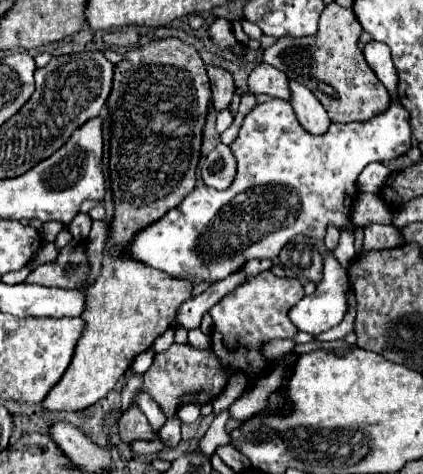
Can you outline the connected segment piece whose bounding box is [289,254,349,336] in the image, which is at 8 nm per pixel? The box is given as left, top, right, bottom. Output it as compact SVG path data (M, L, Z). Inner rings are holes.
M333 254L325 256L325 276L323 280L317 284L317 290L313 296L305 296L301 298L291 310L289 310L289 318L291 322L301 330L301 332L307 332L311 336L319 336L321 332L325 330L331 330L335 328L337 324L341 324L345 312L347 312L347 300L345 300L345 292L349 288L349 280L347 280L347 274L345 270L339 266L339 262L335 260Z

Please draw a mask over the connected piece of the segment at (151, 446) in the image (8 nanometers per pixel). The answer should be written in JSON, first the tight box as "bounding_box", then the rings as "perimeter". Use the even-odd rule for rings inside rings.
{"bounding_box":[133,438,163,454],"perimeter":[[[157,438],[157,440],[153,440],[153,442],[133,442],[133,450],[135,450],[135,454],[155,454],[155,452],[159,452],[163,448],[163,444],[161,444],[161,440]]]}

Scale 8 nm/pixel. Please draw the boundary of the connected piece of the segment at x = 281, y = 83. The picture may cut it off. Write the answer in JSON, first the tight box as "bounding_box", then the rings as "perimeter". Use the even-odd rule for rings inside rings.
{"bounding_box":[249,65,289,100],"perimeter":[[[257,65],[249,74],[249,92],[251,94],[269,94],[287,100],[289,88],[287,88],[287,76],[279,72],[271,65]]]}

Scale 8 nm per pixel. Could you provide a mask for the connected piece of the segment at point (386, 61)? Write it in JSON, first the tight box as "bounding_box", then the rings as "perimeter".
{"bounding_box":[363,40,397,98],"perimeter":[[[371,40],[369,44],[365,44],[363,54],[365,54],[367,64],[375,72],[375,76],[383,82],[383,86],[387,88],[387,92],[395,98],[397,96],[397,70],[393,66],[391,52],[389,52],[387,44]]]}

